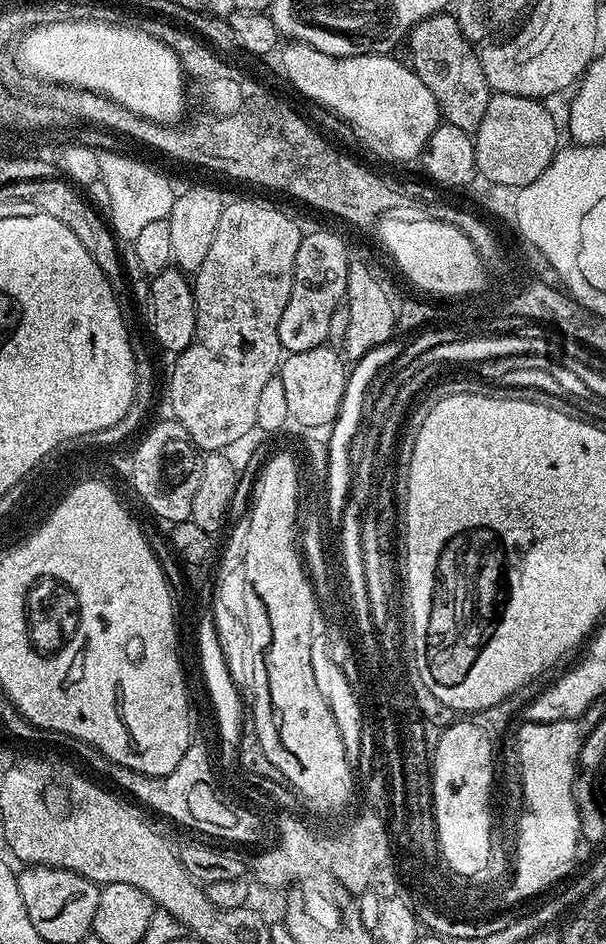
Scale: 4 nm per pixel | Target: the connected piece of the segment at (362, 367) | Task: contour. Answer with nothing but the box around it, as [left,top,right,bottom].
[326,338,400,526]

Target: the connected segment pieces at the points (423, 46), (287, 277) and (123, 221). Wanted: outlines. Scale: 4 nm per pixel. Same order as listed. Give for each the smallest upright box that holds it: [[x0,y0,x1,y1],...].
[[406,14,494,134],[168,200,302,454],[100,151,178,233]]

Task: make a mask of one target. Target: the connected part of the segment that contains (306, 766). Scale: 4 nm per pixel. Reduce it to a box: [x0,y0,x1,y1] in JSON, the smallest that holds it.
[248,452,349,810]

